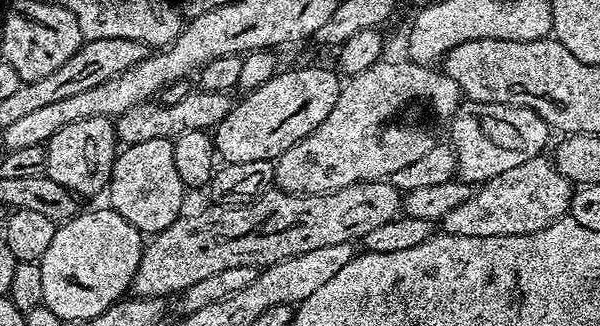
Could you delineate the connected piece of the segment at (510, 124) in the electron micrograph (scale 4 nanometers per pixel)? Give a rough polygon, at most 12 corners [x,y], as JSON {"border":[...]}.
{"border":[[462,101],[456,177],[480,184],[550,145],[531,108]]}

